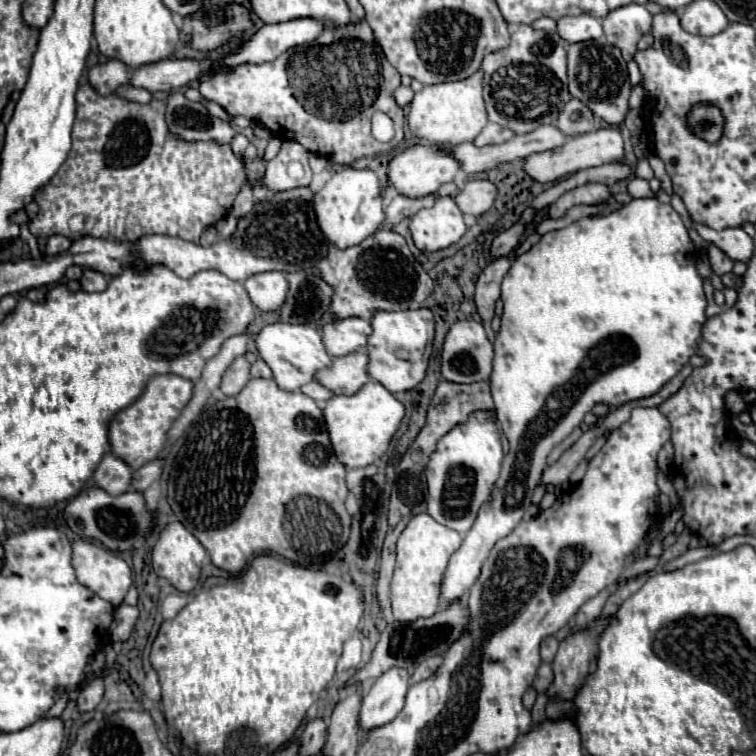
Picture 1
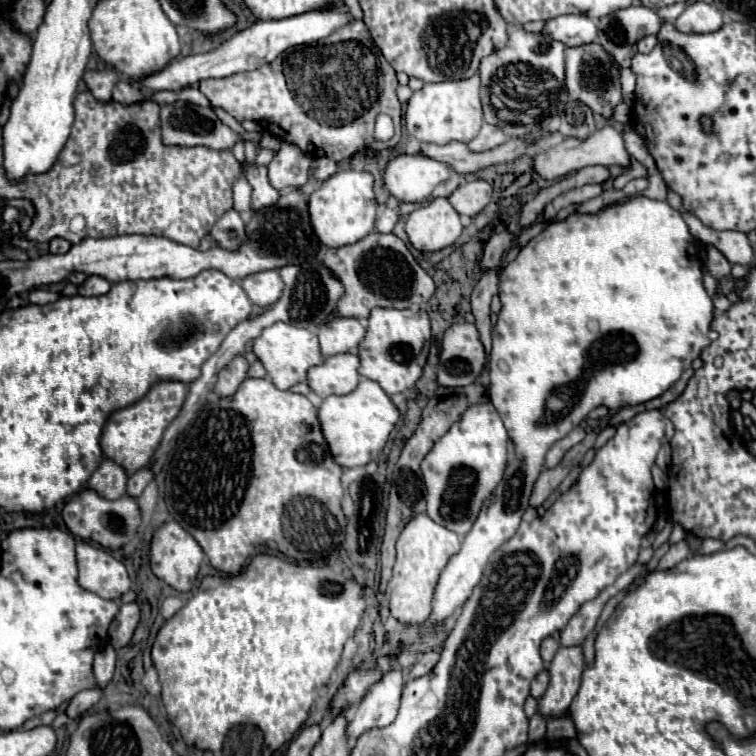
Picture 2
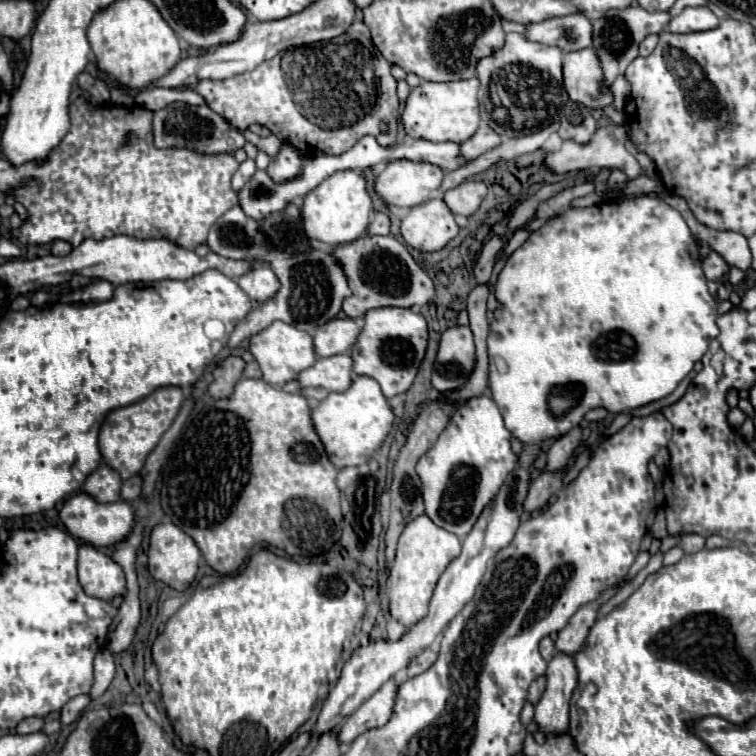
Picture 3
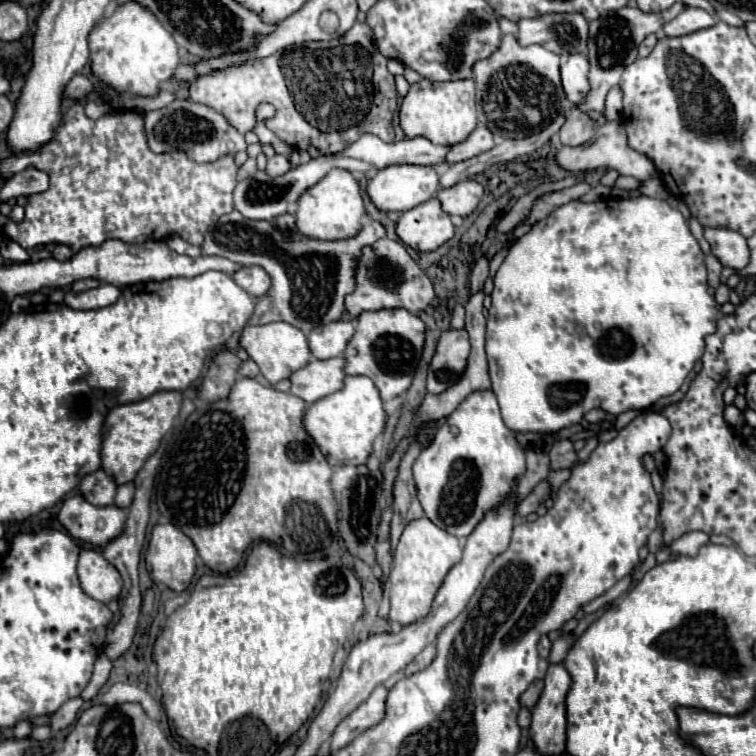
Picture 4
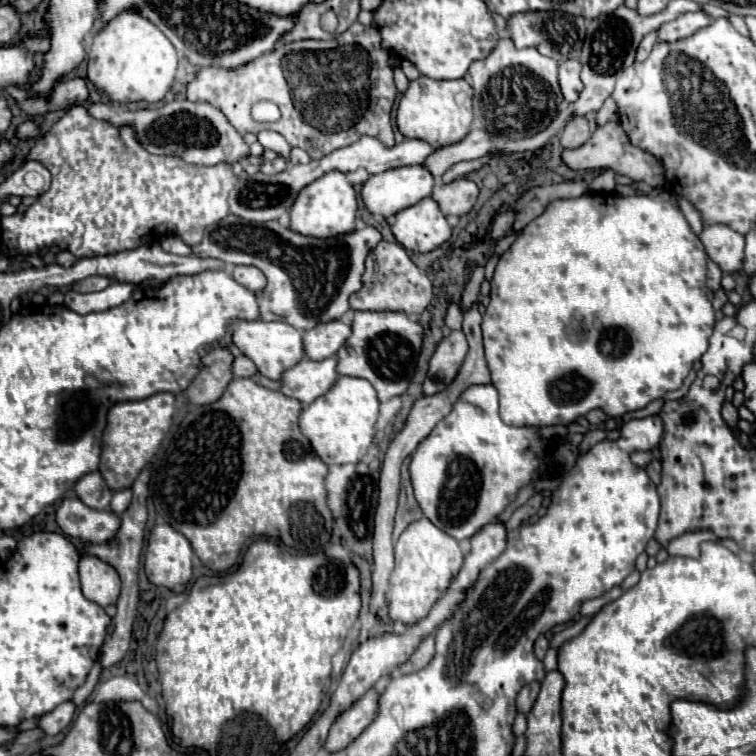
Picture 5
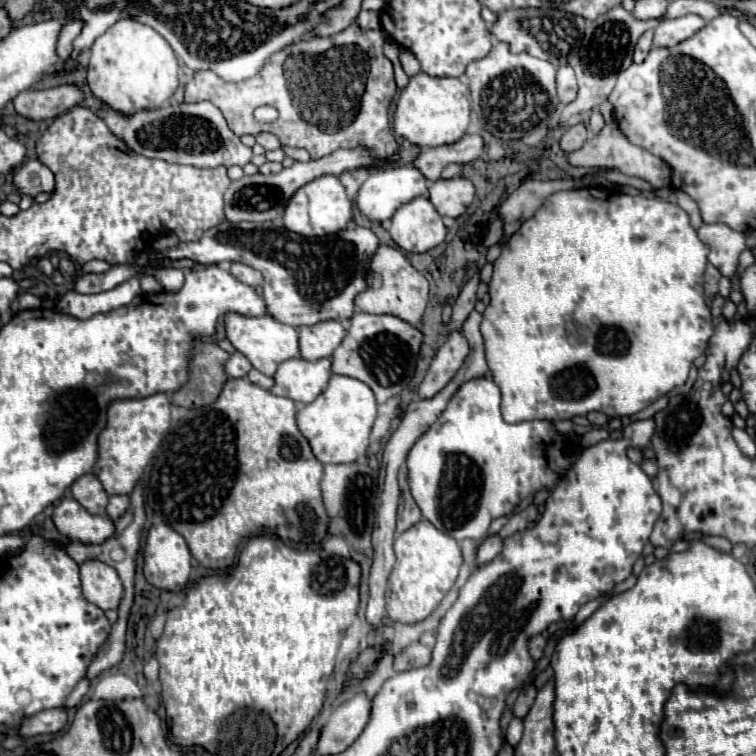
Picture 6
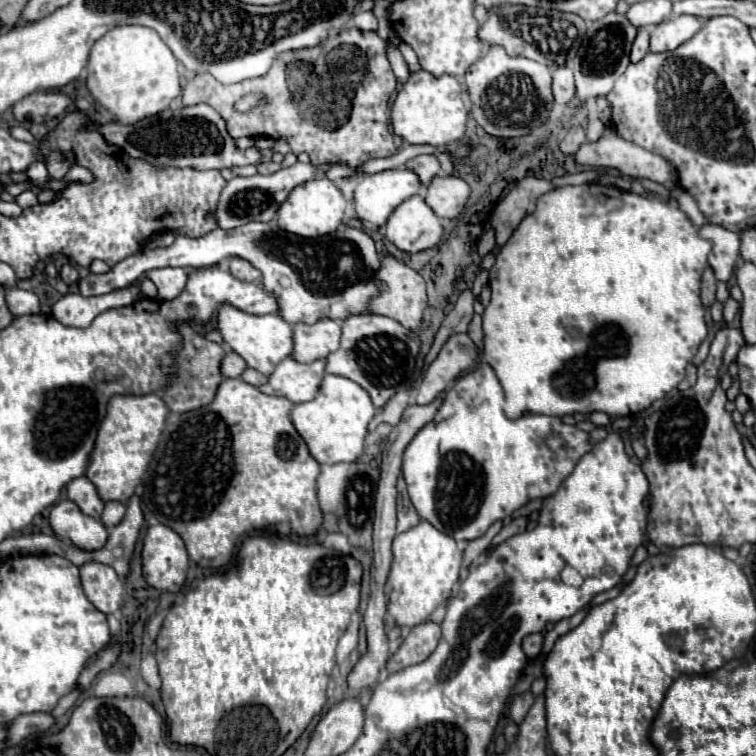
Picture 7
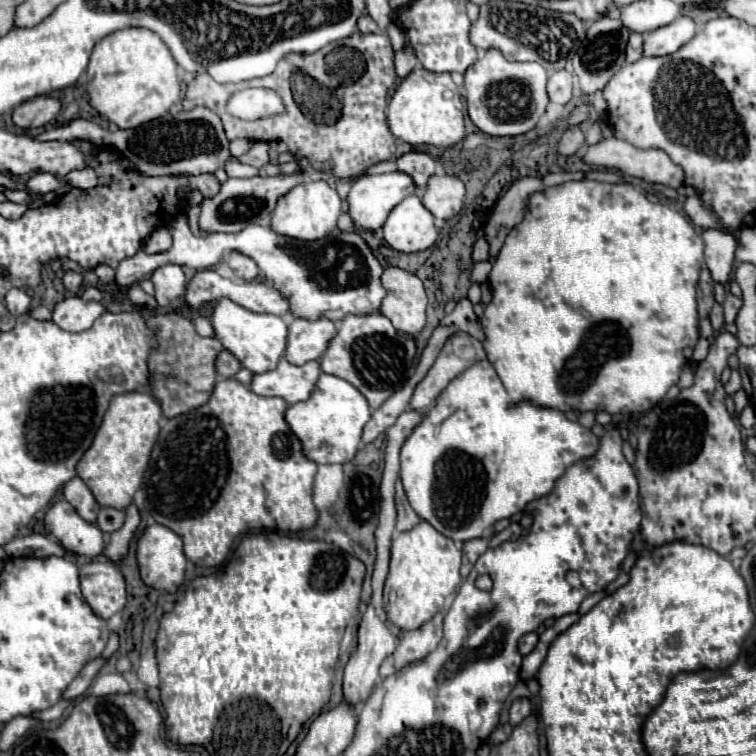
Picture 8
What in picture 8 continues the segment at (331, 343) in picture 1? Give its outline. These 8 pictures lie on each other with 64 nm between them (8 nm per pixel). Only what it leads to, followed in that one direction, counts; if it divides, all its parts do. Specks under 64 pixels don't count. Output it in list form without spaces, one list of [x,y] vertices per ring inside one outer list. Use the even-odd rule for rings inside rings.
[[[294,318],[288,328],[288,348],[286,360],[300,366],[312,360],[320,360],[336,334],[336,326],[328,318],[318,318],[314,322],[304,318]]]

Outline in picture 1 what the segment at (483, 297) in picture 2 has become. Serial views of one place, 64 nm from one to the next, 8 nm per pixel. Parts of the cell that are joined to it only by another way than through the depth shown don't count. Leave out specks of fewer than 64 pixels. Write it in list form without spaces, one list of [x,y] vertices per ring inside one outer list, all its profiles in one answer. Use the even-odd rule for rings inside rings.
[[[506,256],[496,258],[482,270],[476,282],[476,306],[478,306],[478,314],[484,320],[484,328],[490,340],[494,340],[490,320],[494,318],[494,306],[496,306],[496,300],[500,298],[500,284],[508,270],[510,270],[510,260]]]

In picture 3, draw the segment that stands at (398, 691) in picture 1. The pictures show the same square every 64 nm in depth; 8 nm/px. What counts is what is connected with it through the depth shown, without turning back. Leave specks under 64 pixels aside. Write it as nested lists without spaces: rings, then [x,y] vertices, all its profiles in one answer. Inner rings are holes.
[[[394,678],[384,682],[350,718],[340,726],[340,742],[350,744],[356,736],[364,734],[370,728],[384,726],[390,720],[394,710],[394,698],[398,692],[398,684]]]

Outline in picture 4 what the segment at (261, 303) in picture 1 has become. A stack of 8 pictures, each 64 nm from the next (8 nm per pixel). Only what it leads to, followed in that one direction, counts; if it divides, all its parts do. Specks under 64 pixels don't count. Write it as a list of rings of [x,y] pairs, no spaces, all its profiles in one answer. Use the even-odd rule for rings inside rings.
[[[244,266],[232,278],[236,280],[238,286],[242,286],[250,296],[256,298],[260,298],[270,290],[270,276],[260,266]]]

